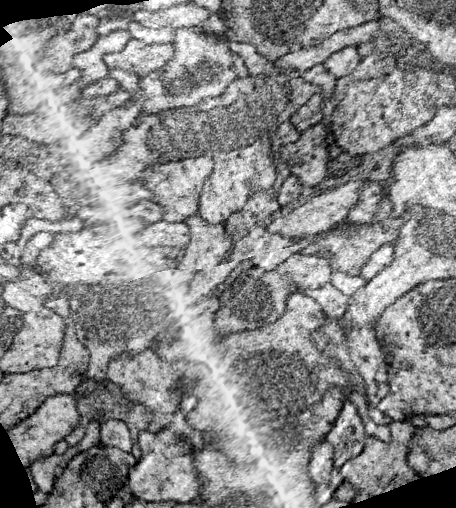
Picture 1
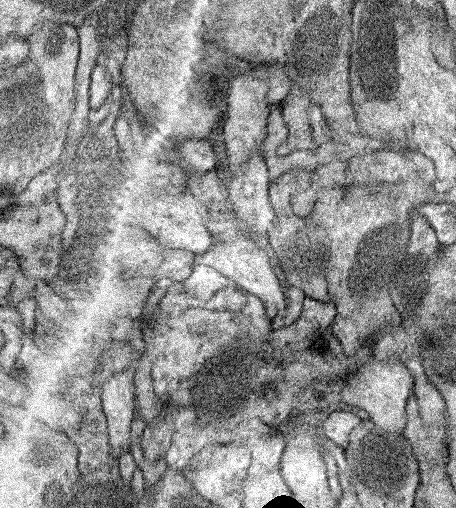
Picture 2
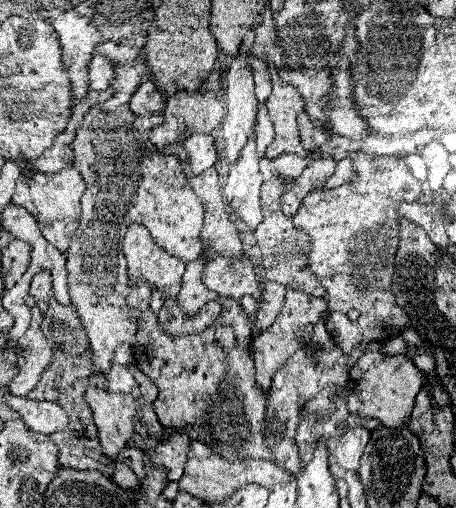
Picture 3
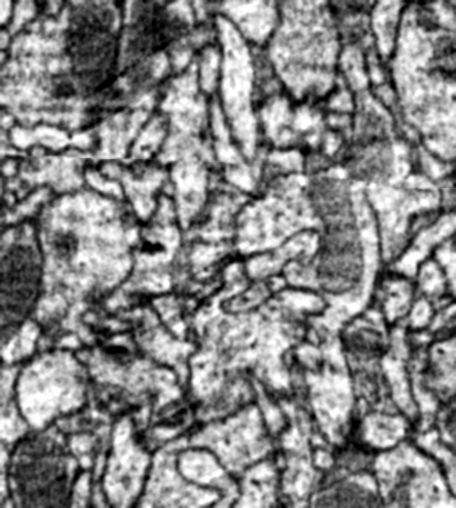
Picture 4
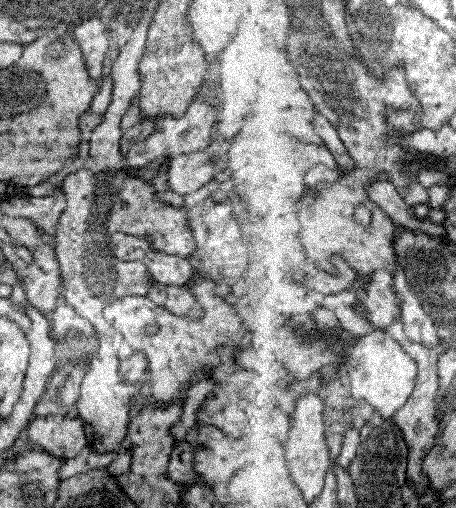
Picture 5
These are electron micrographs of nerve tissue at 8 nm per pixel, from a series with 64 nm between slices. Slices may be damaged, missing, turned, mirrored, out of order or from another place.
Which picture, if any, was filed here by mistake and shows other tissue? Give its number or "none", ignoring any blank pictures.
none

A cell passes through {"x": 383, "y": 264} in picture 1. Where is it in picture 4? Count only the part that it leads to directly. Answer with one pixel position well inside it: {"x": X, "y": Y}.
{"x": 149, "y": 140}

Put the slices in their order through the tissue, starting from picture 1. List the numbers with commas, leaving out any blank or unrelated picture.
1, 2, 3, 4, 5

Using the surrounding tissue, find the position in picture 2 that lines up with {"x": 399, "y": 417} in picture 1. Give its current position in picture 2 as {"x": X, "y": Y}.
{"x": 454, "y": 162}

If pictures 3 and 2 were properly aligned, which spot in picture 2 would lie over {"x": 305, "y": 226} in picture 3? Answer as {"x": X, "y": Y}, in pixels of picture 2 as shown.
{"x": 316, "y": 226}

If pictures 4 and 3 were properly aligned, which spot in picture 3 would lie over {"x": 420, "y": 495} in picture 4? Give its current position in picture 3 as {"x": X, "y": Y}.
{"x": 5, "y": 475}

